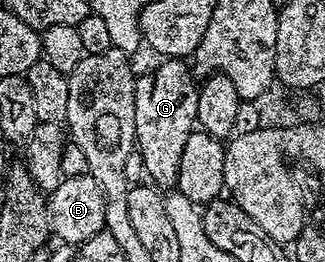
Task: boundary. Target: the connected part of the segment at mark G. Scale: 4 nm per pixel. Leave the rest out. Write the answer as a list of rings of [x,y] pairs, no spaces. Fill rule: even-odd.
[[[164,59],[159,62],[153,73],[137,76],[134,91],[135,126],[137,128],[136,149],[139,150],[144,164],[144,173],[157,186],[175,186],[176,177],[182,163],[182,151],[186,139],[197,128],[198,111],[197,78],[184,59]],[[189,69],[189,70],[188,70]],[[193,77],[193,78],[192,78]]]

